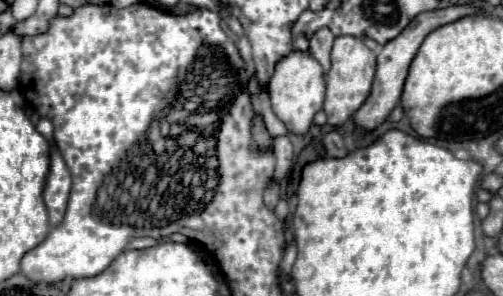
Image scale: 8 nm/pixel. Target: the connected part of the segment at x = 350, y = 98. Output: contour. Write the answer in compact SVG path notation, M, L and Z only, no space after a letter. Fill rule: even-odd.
M342 35L334 39L332 67L326 73L326 99L324 99L324 113L328 117L330 127L344 125L360 109L360 105L370 95L374 71L376 71L376 55L364 45L362 39L352 35Z

